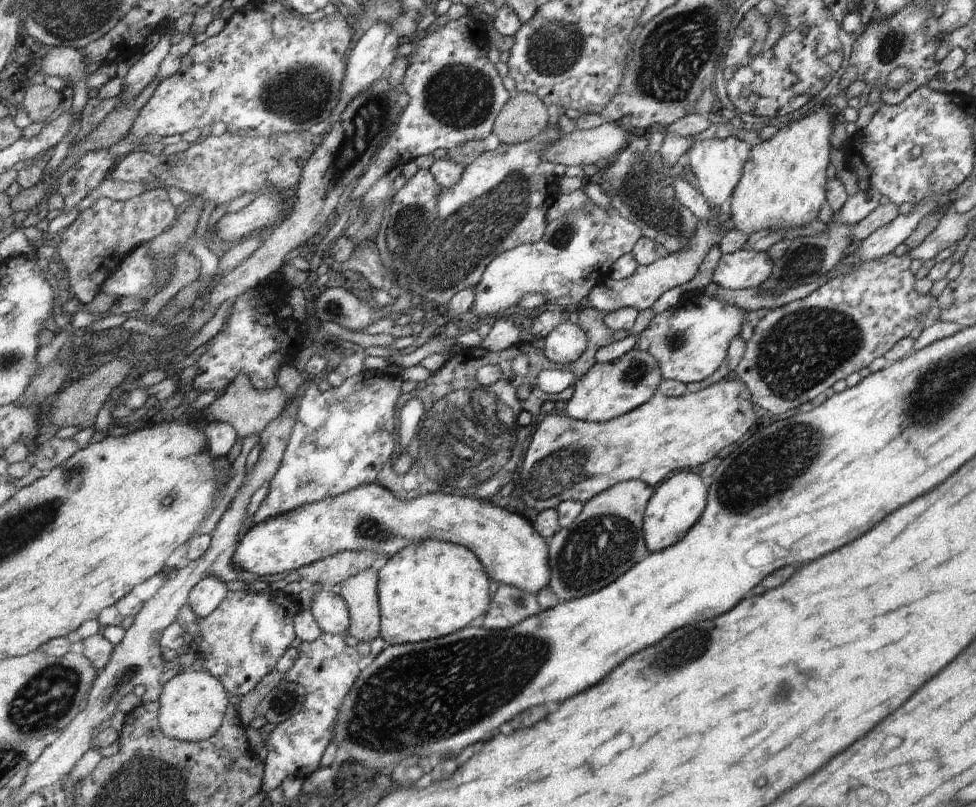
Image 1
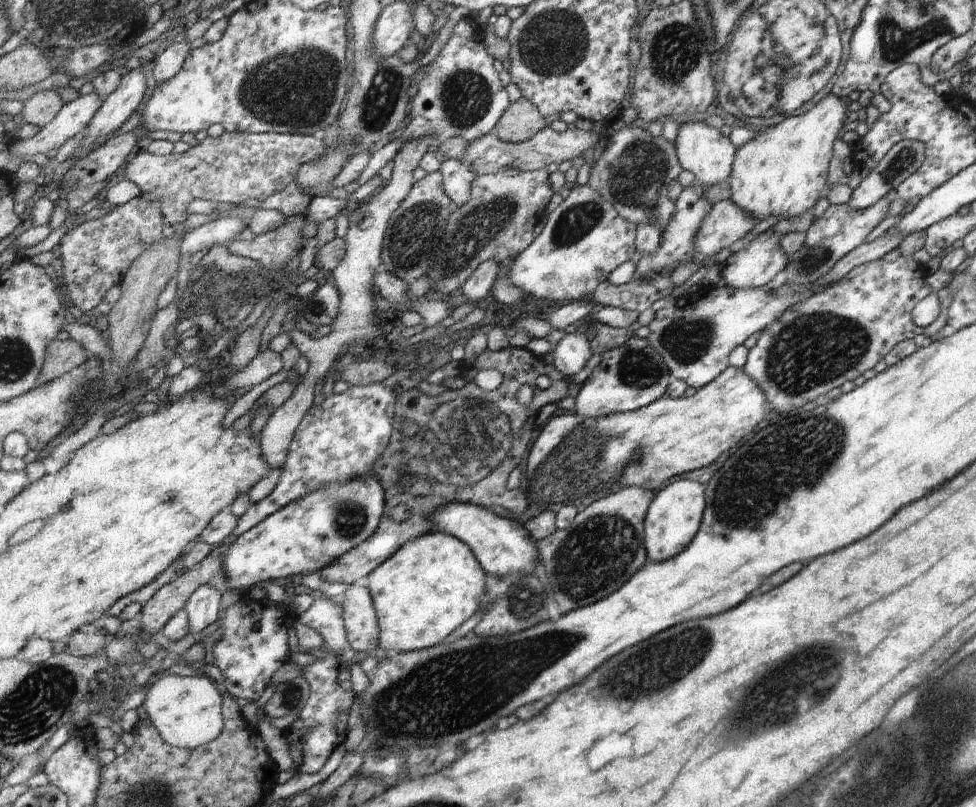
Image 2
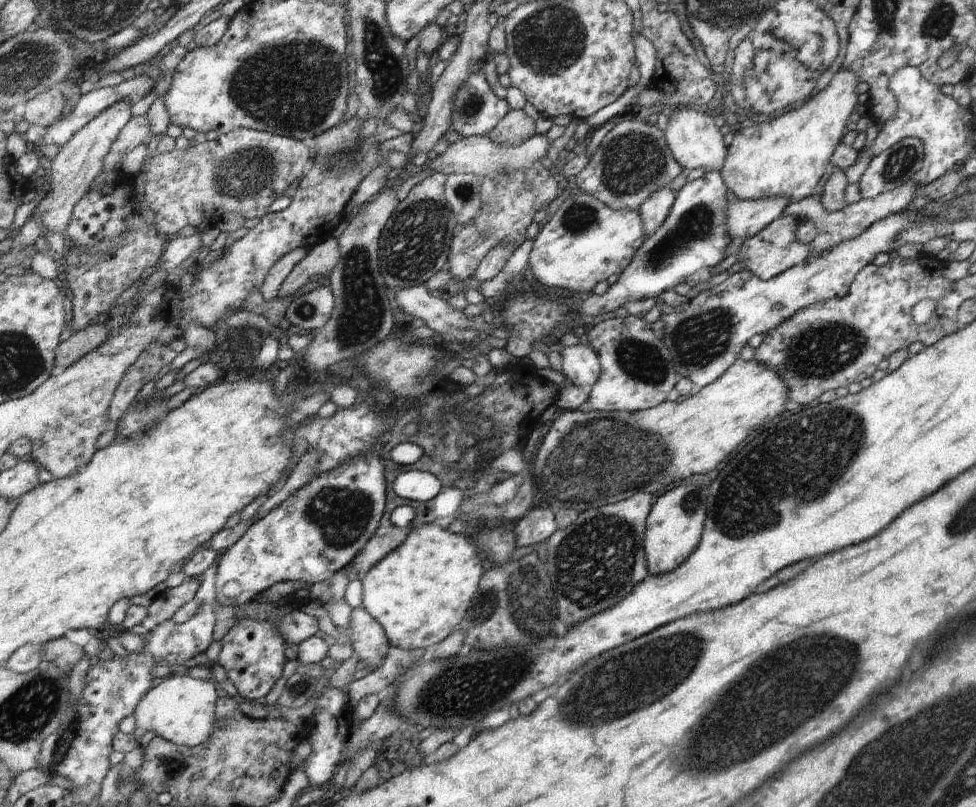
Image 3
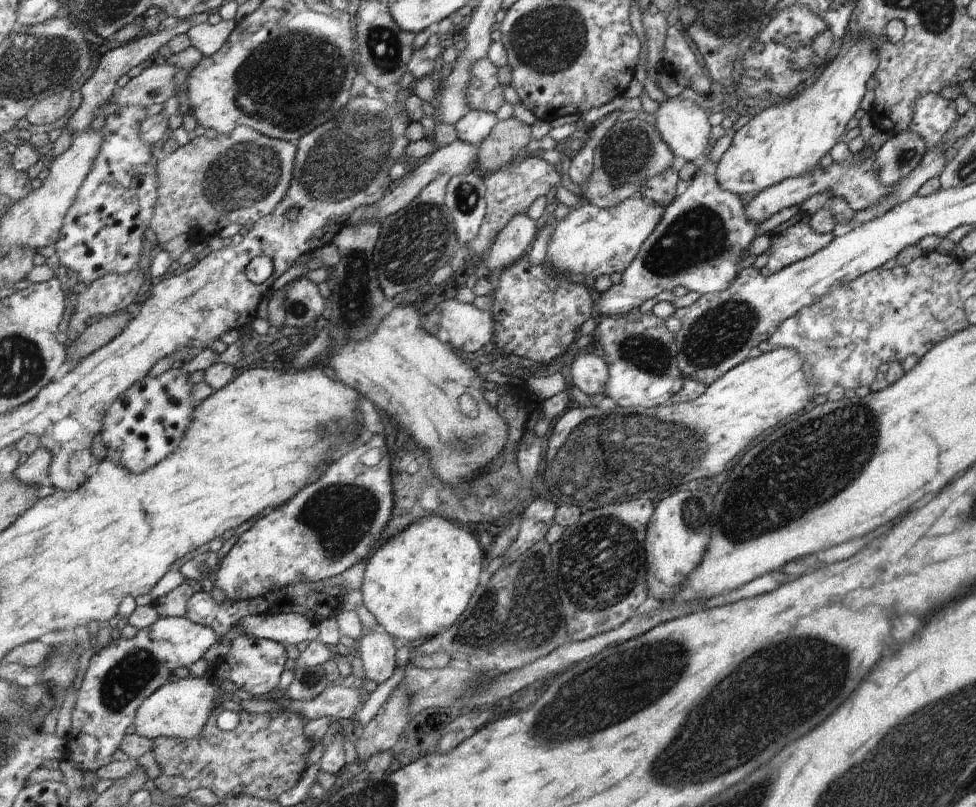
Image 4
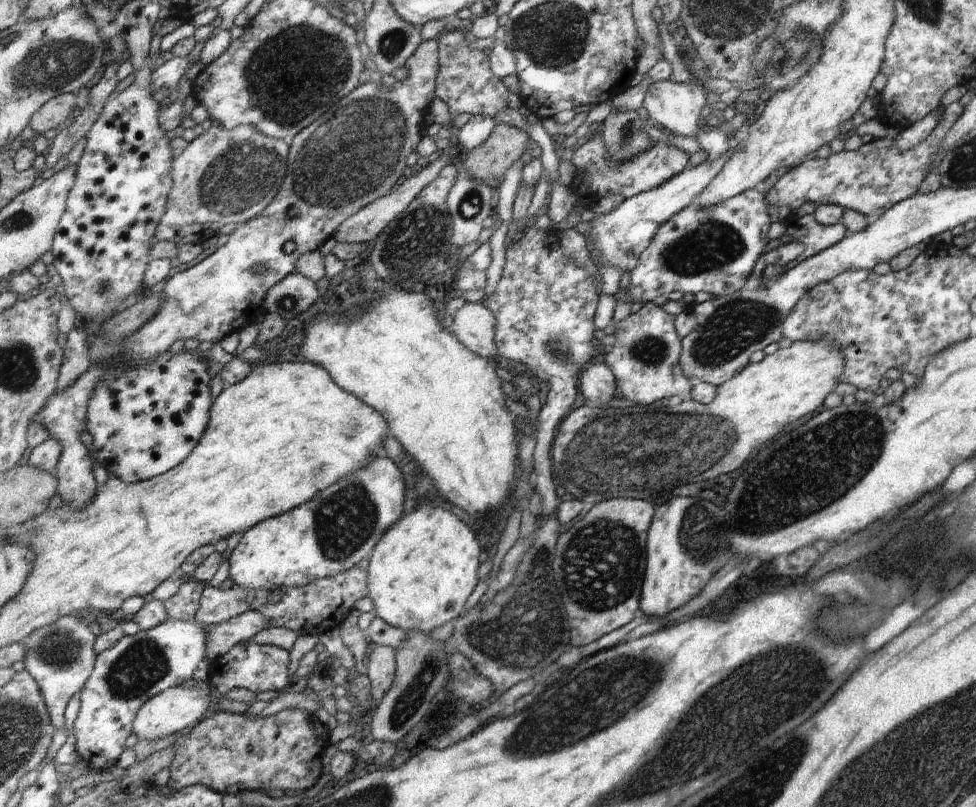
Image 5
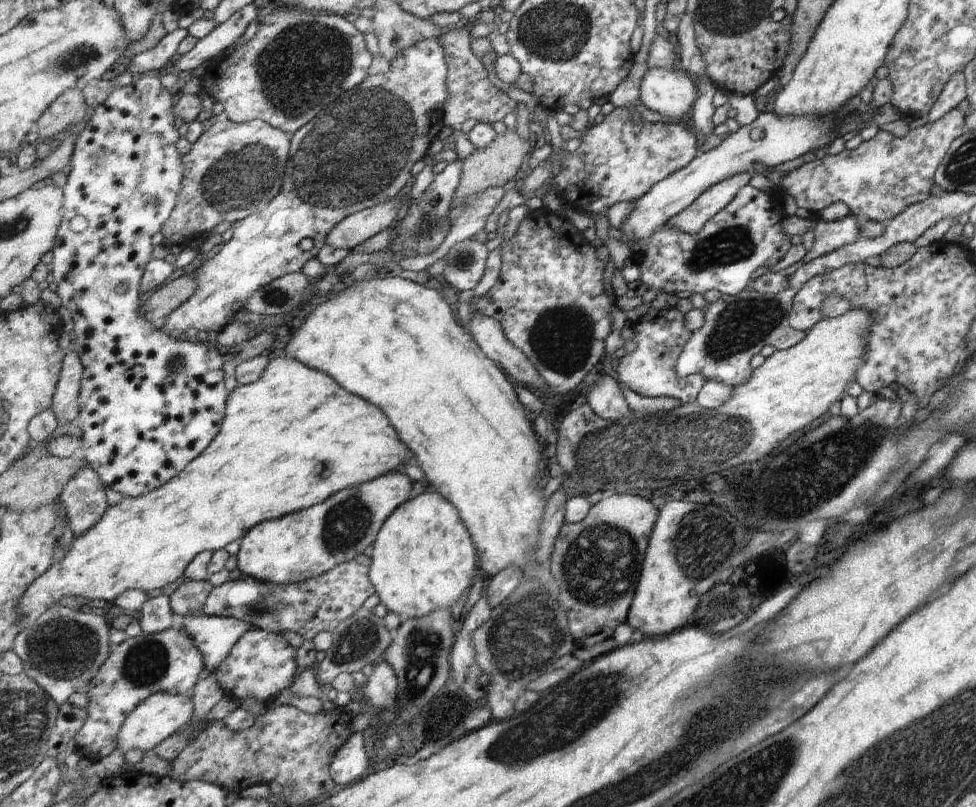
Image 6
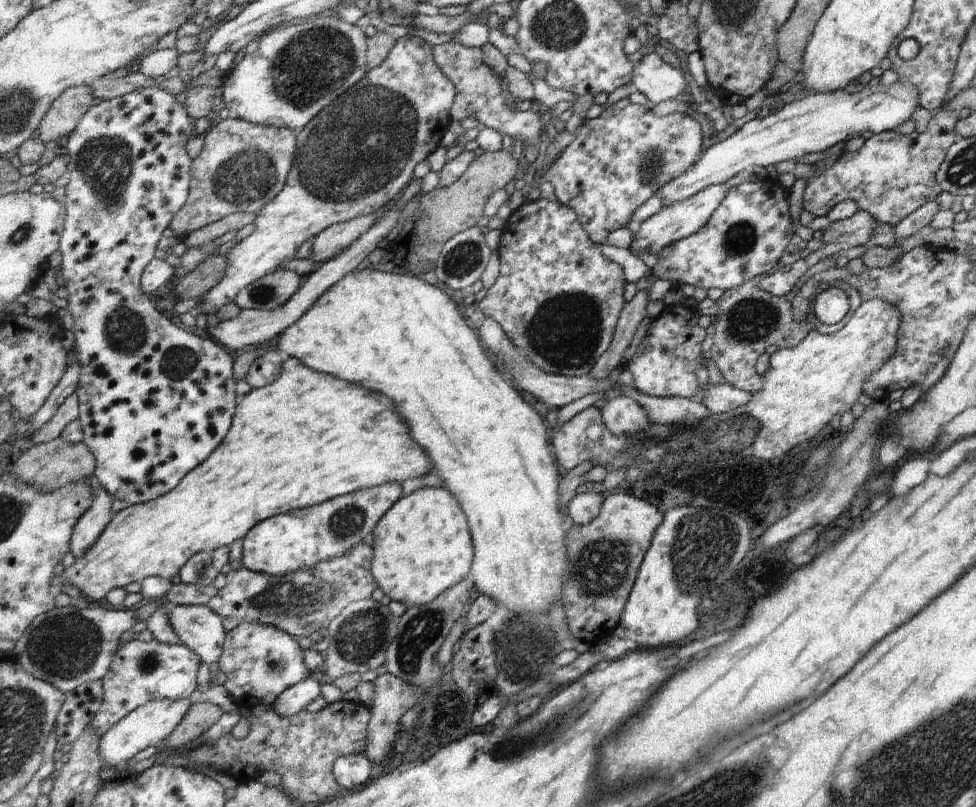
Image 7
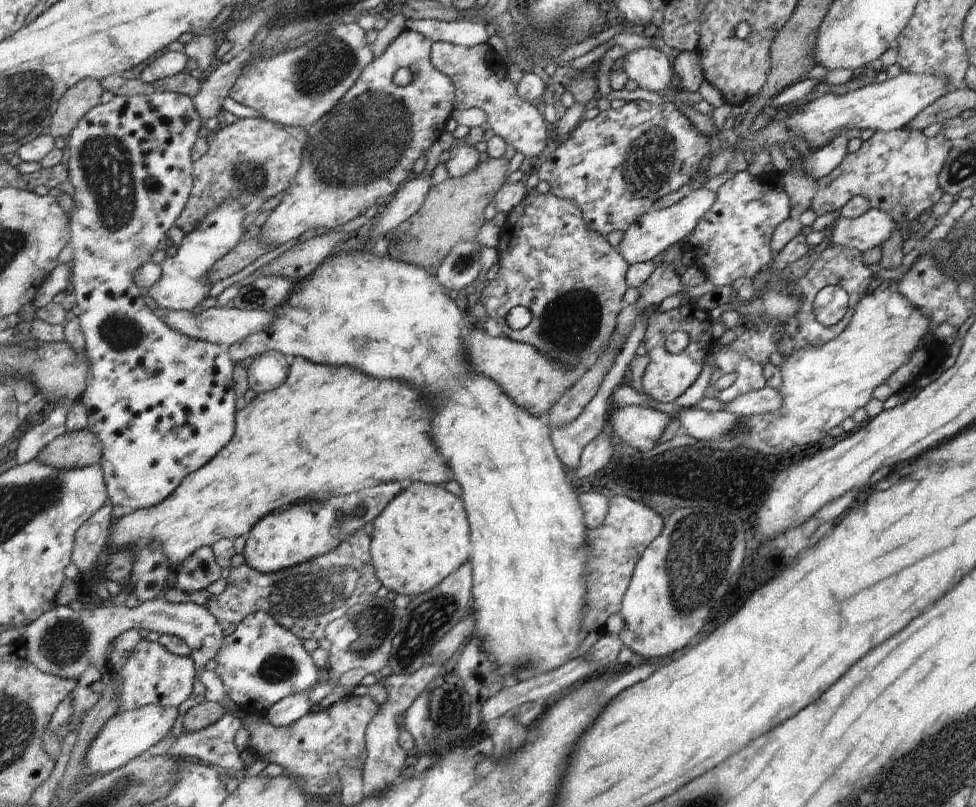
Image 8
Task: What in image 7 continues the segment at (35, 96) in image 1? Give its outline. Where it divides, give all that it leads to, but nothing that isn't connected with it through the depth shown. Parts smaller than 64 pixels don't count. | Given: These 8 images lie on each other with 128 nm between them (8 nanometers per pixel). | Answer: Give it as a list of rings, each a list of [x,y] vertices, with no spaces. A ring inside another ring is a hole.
[[[81,85],[78,87],[68,88],[54,103],[52,109],[44,116],[43,122],[40,124],[40,136],[44,142],[56,140],[60,143],[70,135],[85,113],[93,106],[95,96],[90,86]]]

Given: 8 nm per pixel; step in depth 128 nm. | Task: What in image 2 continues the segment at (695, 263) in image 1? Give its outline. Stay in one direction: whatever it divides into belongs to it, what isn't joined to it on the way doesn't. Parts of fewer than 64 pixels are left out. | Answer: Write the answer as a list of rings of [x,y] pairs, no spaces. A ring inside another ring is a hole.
[[[731,199],[713,203],[696,236],[696,255],[693,261],[700,262],[721,248],[731,246],[751,232],[757,223],[756,218],[739,208]],[[661,274],[650,281],[635,279],[623,285],[602,282],[591,299],[603,307],[619,307],[641,314],[651,309],[659,299],[669,299],[672,294],[671,277]]]

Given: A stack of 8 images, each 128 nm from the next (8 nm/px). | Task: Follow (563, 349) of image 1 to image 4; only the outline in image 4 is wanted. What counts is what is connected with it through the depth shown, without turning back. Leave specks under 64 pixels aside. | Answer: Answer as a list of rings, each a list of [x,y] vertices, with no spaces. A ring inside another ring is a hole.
[[[588,352],[580,355],[571,364],[574,384],[590,397],[605,392],[610,377],[610,368],[603,357]]]

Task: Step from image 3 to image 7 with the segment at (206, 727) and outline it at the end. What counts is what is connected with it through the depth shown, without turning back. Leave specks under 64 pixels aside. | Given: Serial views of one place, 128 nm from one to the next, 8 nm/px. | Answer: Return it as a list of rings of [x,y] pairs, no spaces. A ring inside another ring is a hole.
[[[159,699],[148,702],[146,705],[140,706],[131,714],[123,717],[116,725],[113,725],[102,736],[99,754],[104,758],[104,762],[116,769],[120,769],[121,762],[134,761],[134,758],[149,747],[160,748],[175,729],[181,724],[181,721],[187,716],[189,709],[193,703],[189,699],[169,700]]]

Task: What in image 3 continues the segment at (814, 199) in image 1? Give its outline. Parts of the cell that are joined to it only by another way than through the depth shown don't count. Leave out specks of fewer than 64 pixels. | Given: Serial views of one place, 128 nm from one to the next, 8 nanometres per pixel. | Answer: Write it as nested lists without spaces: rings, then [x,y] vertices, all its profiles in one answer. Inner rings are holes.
[[[841,70],[823,90],[797,110],[789,110],[774,120],[765,120],[738,130],[728,146],[724,166],[718,174],[725,187],[737,199],[759,200],[785,196],[790,203],[813,196],[813,188],[822,177],[835,147],[845,134],[845,124],[857,103],[857,76],[851,70]]]

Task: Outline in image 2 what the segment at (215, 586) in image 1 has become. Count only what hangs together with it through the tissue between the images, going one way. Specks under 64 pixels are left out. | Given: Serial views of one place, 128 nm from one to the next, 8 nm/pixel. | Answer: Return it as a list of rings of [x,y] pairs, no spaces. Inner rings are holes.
[[[211,585],[200,586],[189,599],[185,610],[188,612],[188,630],[194,636],[201,636],[216,626],[220,618],[222,591]]]

